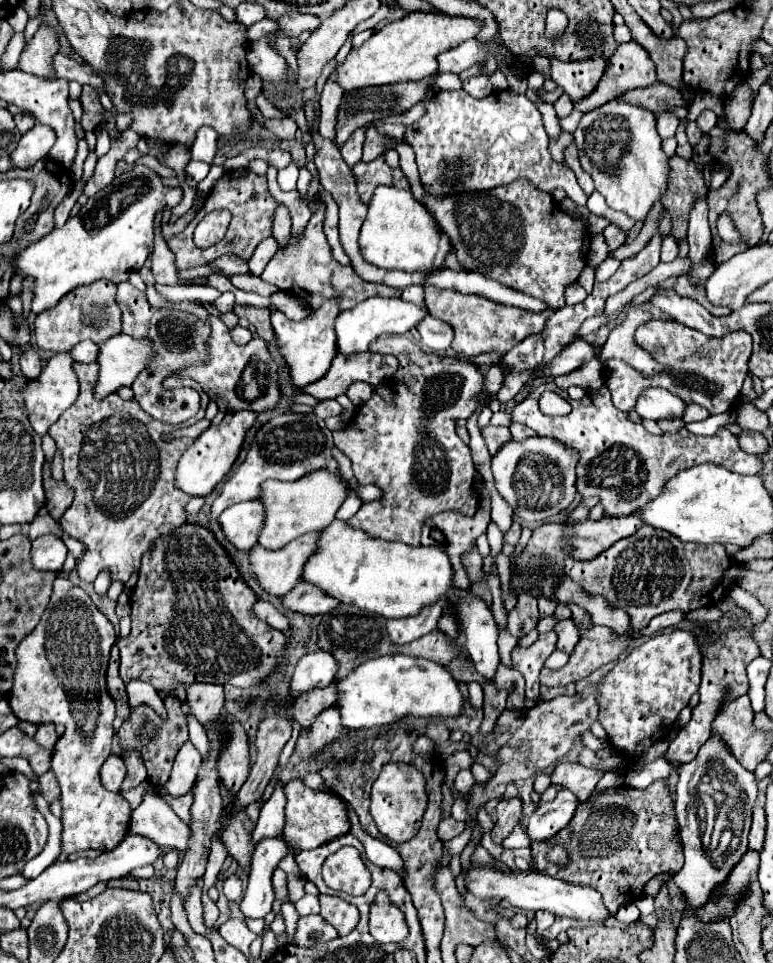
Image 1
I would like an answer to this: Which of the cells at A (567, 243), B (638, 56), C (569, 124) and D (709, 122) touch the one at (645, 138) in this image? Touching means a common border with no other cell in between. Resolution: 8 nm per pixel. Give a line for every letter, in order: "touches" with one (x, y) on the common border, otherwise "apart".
A: apart
B: touches (600, 105)
C: touches (579, 123)
D: apart

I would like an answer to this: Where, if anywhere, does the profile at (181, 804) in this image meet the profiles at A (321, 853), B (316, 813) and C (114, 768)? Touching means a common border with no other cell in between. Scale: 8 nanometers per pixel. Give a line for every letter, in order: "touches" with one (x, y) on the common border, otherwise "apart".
A: apart
B: apart
C: apart

